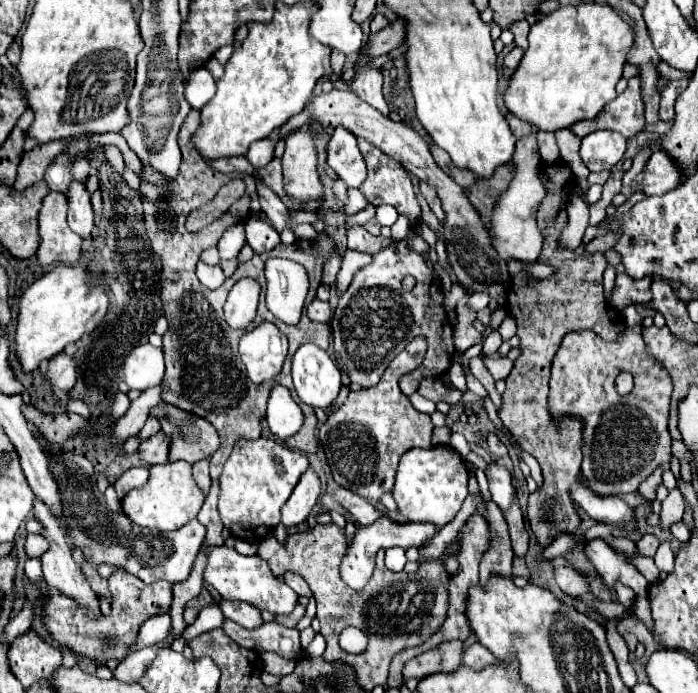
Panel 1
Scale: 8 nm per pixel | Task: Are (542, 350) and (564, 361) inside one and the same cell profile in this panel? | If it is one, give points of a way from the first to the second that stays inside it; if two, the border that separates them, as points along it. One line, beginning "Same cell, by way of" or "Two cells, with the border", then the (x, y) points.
Two cells, with the border (553, 415), (549, 406), (551, 366), (563, 338), (570, 331), (587, 329), (592, 330), (593, 334), (598, 335), (602, 339), (615, 340)

